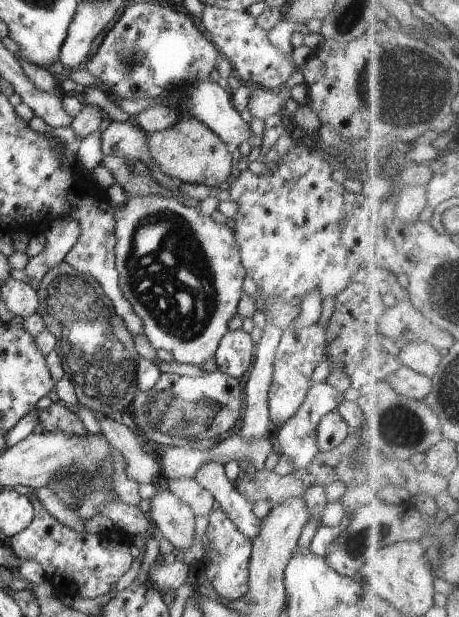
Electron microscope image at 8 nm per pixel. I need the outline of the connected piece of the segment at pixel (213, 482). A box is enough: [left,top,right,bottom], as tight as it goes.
[195,462,263,540]

